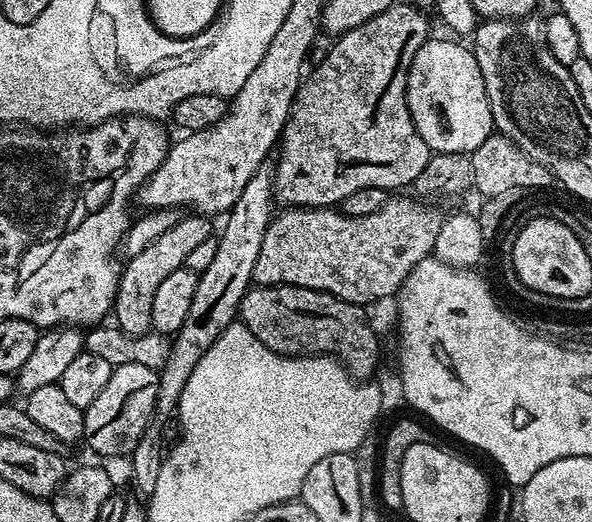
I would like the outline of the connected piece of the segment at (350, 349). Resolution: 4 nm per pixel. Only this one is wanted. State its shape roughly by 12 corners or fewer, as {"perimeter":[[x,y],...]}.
{"perimeter":[[254,284],[239,321],[284,357],[328,355],[374,376],[362,306]]}

